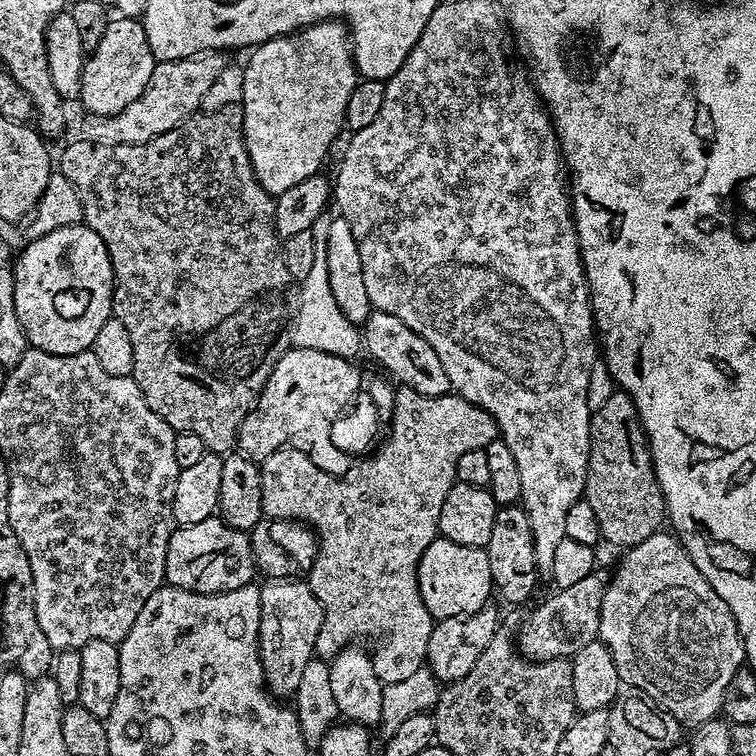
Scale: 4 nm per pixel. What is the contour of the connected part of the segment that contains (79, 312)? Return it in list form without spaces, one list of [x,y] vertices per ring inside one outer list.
[[[81,222],[50,230],[50,234],[28,240],[25,245],[14,260],[14,310],[18,310],[18,322],[22,322],[29,345],[59,356],[89,351],[98,330],[102,330],[102,322],[112,315],[112,263],[102,238]]]

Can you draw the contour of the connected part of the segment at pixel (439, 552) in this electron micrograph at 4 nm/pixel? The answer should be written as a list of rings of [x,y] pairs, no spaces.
[[[443,538],[430,542],[430,546],[422,554],[416,577],[422,602],[436,620],[474,614],[489,603],[494,592],[490,578],[490,558],[484,553],[484,549],[462,546]]]

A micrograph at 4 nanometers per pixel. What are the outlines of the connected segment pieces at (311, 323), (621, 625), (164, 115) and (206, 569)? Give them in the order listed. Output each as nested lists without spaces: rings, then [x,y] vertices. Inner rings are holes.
[[[331,211],[318,214],[310,229],[314,238],[314,262],[304,281],[298,284],[298,303],[296,321],[292,327],[292,342],[295,347],[322,350],[326,354],[356,358],[362,352],[362,332],[357,325],[348,321],[346,314],[338,310],[334,293],[330,291],[330,274],[326,270],[326,234],[330,234],[330,222],[334,216]]]
[[[661,530],[650,534],[650,538],[646,538],[646,542],[638,542],[621,555],[624,557],[621,558],[616,573],[614,571],[611,573],[608,588],[602,598],[598,639],[606,645],[610,654],[614,654],[618,674],[625,685],[641,688],[646,694],[650,694],[650,698],[654,698],[657,704],[664,711],[670,713],[675,720],[680,721],[681,725],[699,726],[705,724],[708,720],[717,719],[722,706],[722,698],[726,694],[726,686],[730,686],[730,678],[734,678],[734,674],[739,668],[745,667],[744,642],[740,638],[740,631],[736,625],[734,614],[730,614],[730,606],[726,606],[726,602],[722,602],[722,598],[718,598],[718,594],[714,594],[714,586],[710,586],[710,582],[706,582],[706,578],[702,578],[698,566],[694,566],[688,551],[680,545],[679,539],[671,531],[668,531],[669,533],[667,531]]]
[[[212,50],[187,60],[159,61],[144,93],[118,114],[93,119],[86,132],[87,139],[97,144],[141,144],[158,138],[158,134],[166,134],[166,130],[178,126],[200,108],[206,90],[210,90],[214,78],[226,67],[226,60],[220,56],[223,55],[219,51]]]
[[[216,514],[197,524],[177,527],[166,550],[164,579],[171,587],[182,590],[202,594],[238,590],[253,583],[252,575],[257,572],[253,537],[225,524]]]

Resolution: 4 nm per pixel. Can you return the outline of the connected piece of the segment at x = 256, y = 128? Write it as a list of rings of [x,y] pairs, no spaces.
[[[323,20],[321,24],[312,24],[309,28],[302,28],[299,32],[294,32],[290,36],[277,36],[274,40],[267,40],[259,45],[251,53],[248,64],[243,65],[244,69],[244,99],[242,107],[244,109],[244,145],[250,154],[250,162],[258,182],[272,196],[278,197],[290,186],[298,186],[302,178],[310,178],[321,171],[324,159],[328,156],[328,151],[332,148],[332,143],[336,140],[340,128],[345,127],[344,115],[346,114],[346,102],[350,102],[350,94],[354,94],[354,86],[358,83],[358,73],[356,71],[356,61],[354,59],[354,45],[348,30],[348,25],[343,20]]]

